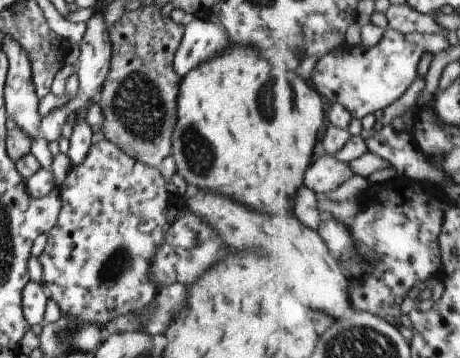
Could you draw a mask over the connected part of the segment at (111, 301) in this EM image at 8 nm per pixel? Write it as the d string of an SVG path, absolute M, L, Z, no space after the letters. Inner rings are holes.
M106 139L92 145L82 164L71 167L59 189L62 208L58 220L48 232L46 246L39 256L42 282L61 316L105 327L115 318L142 310L154 300L158 290L156 284L150 282L148 270L170 228L166 213L171 200L160 172L160 167L152 168L134 160Z

